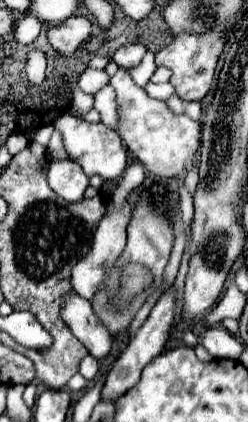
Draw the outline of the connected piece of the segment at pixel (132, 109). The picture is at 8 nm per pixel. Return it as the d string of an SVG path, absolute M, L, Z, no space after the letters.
M118 69L112 77L112 87L118 97L120 115L120 135L134 157L154 175L176 177L184 167L188 169L196 161L196 151L200 147L200 123L188 115L176 115L168 109L164 101L148 97L148 93L138 87L128 69Z

